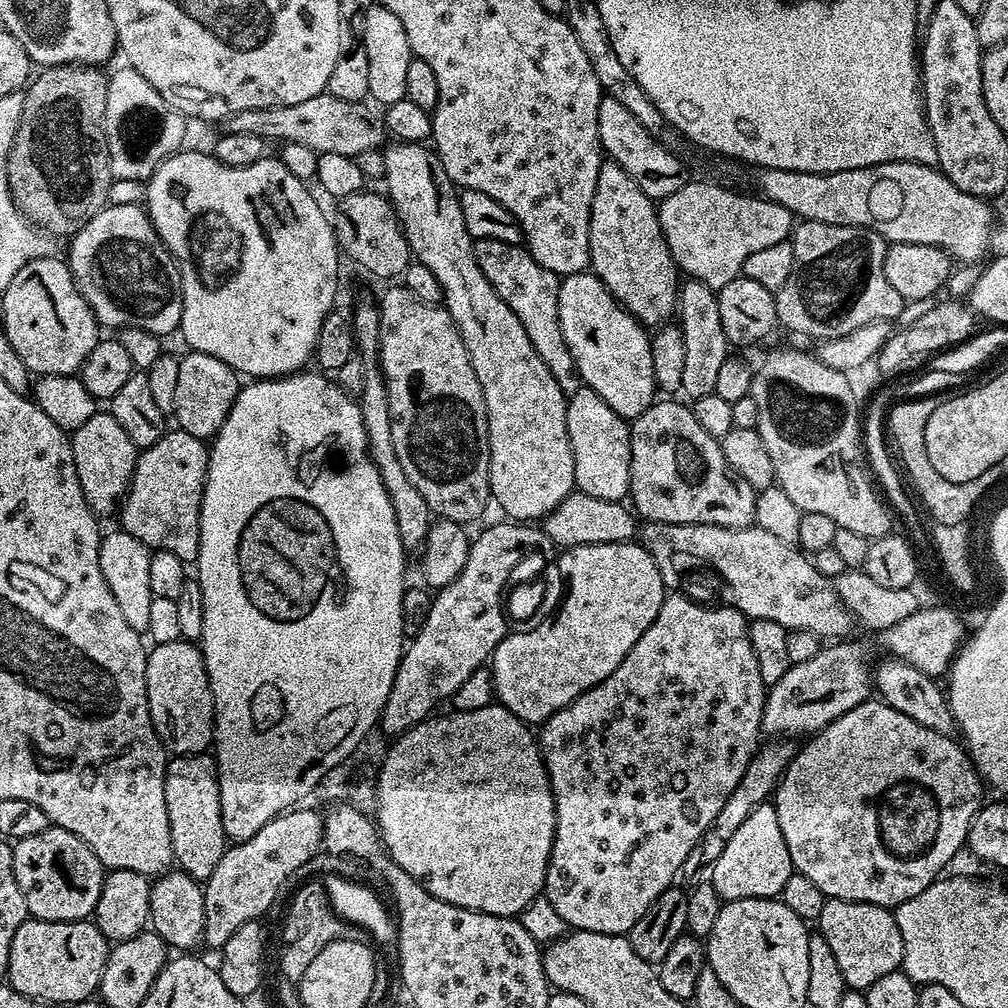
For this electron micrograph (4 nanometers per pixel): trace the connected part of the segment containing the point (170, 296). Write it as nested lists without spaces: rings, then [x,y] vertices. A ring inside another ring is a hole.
[[[109,203],[82,230],[71,237],[66,253],[68,268],[76,280],[78,290],[86,298],[97,320],[105,329],[119,330],[125,326],[150,330],[156,336],[167,338],[180,327],[182,318],[182,282],[180,268],[160,241],[156,227],[152,225],[147,211],[136,204]],[[88,260],[100,260],[104,268],[104,280],[112,292],[120,292],[120,300],[132,308],[132,316],[116,316],[116,304],[110,304],[108,296],[96,292],[96,264]]]

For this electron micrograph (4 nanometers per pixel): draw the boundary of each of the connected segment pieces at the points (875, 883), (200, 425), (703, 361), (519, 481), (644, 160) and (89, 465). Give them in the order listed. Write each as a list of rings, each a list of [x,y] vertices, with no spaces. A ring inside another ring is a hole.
[[[875,699],[865,700],[854,710],[839,716],[834,723],[821,728],[809,739],[812,741],[805,748],[797,751],[776,786],[774,803],[778,814],[778,826],[782,826],[782,838],[786,838],[786,850],[790,850],[795,871],[810,878],[810,882],[814,882],[814,886],[818,886],[818,890],[822,890],[825,897],[834,900],[858,900],[862,904],[877,904],[879,908],[892,910],[896,905],[914,898],[914,894],[922,894],[922,890],[926,890],[926,886],[933,884],[945,871],[943,868],[959,854],[960,848],[962,852],[968,842],[972,819],[980,813],[985,803],[986,788],[975,764],[972,763],[972,757],[959,743],[955,744],[957,741],[953,737],[926,730],[926,726],[918,726],[914,718],[906,718],[906,714]]]
[[[185,351],[178,366],[178,387],[174,389],[174,406],[171,415],[176,416],[179,431],[194,434],[199,440],[215,437],[217,430],[226,422],[242,387],[241,377],[235,368],[216,356],[205,352]]]
[[[688,278],[683,281],[678,292],[678,326],[686,342],[686,359],[680,388],[693,401],[711,396],[717,385],[722,362],[730,357],[730,345],[722,330],[722,318],[718,318],[716,292],[705,286],[701,280]]]
[[[423,143],[390,144],[382,152],[386,164],[382,184],[388,187],[386,195],[398,214],[400,225],[404,227],[413,257],[426,265],[434,278],[438,278],[438,286],[442,286],[444,291],[443,307],[448,309],[452,323],[460,331],[474,366],[474,374],[478,374],[478,382],[482,386],[488,411],[488,487],[491,499],[500,503],[509,521],[543,521],[576,488],[574,454],[566,426],[568,401],[542,358],[538,358],[514,310],[502,302],[494,286],[490,286],[486,274],[482,274],[472,249],[474,238],[468,232],[468,221],[460,205],[461,197],[456,196],[457,185],[446,174],[439,156],[435,151],[428,149],[427,152]]]
[[[604,96],[598,106],[598,134],[600,135],[601,149],[606,153],[607,159],[613,160],[654,202],[665,200],[674,190],[682,190],[684,184],[689,183],[690,176],[684,167],[685,161],[678,159],[666,146],[659,144],[655,138],[648,133],[646,126],[622,106],[612,96]]]
[[[98,410],[85,424],[71,433],[74,466],[78,470],[78,482],[82,486],[82,494],[90,506],[90,510],[98,518],[115,513],[121,507],[128,494],[128,485],[136,469],[138,449],[122,426],[112,416],[111,411]]]

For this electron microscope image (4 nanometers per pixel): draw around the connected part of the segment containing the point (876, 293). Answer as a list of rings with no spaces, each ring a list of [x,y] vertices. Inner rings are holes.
[[[800,220],[795,225],[790,237],[794,250],[794,270],[790,270],[790,278],[786,278],[786,286],[775,293],[776,319],[781,325],[785,324],[792,332],[801,332],[804,336],[813,336],[816,342],[842,338],[844,330],[852,331],[866,326],[876,320],[895,321],[906,301],[886,278],[883,262],[887,256],[889,241],[874,233],[870,238],[869,228],[855,228],[845,224],[827,224],[813,220]],[[864,234],[874,246],[864,246]],[[852,240],[858,240],[862,246],[848,246]]]

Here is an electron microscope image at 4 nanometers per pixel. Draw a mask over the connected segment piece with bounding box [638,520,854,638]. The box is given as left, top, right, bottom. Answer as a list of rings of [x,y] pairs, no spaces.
[[[657,520],[645,523],[638,532],[639,543],[654,558],[662,572],[665,589],[676,590],[684,576],[701,572],[720,591],[725,605],[737,608],[752,620],[778,622],[783,628],[810,630],[821,638],[844,638],[854,625],[854,617],[840,600],[833,581],[814,570],[811,559],[799,547],[787,544],[766,530],[751,528],[723,528],[709,524],[663,524]]]

